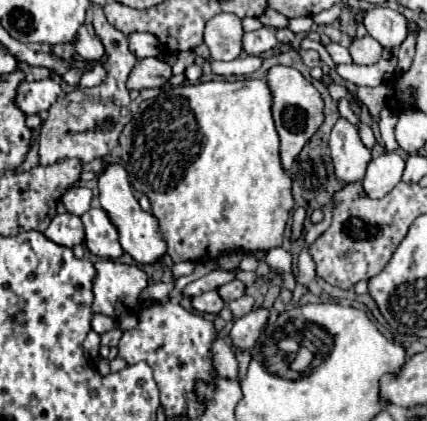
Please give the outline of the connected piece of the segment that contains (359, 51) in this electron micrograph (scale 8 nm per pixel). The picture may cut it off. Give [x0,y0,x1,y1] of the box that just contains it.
[349,35,383,65]

